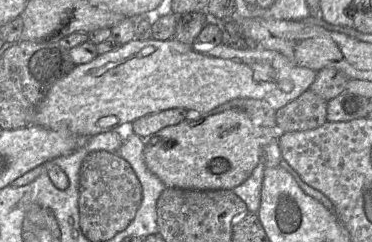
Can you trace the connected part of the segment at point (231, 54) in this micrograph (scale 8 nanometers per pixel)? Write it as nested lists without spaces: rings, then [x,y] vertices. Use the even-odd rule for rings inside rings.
[[[175,39],[133,40],[92,61],[75,65],[47,91],[35,113],[35,124],[57,130],[67,128],[79,136],[121,131],[122,125],[171,108],[199,113],[236,98],[266,101],[278,110],[307,91],[317,71],[298,66],[279,52],[257,47],[238,50],[220,44],[206,48]]]

